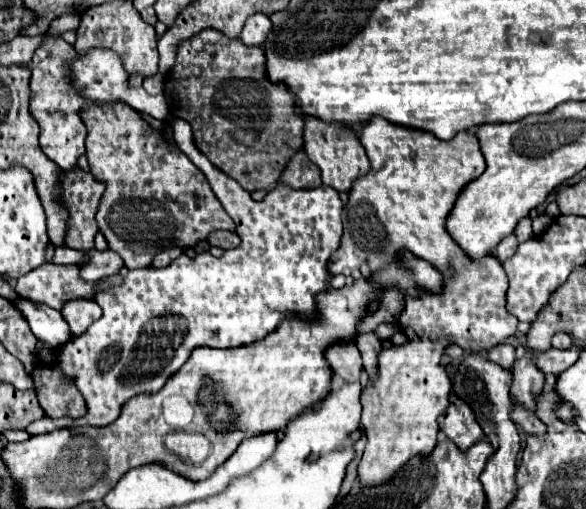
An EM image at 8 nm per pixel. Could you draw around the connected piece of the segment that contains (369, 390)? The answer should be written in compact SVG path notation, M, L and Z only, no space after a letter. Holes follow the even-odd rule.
M373 116L369 122L363 122L359 140L367 150L371 170L369 174L357 178L349 190L347 210L343 210L345 232L341 248L331 256L329 272L341 274L341 268L345 266L357 268L363 260L369 262L371 270L375 272L387 262L393 262L393 256L397 256L401 250L409 250L415 256L435 264L445 276L445 290L441 294L425 294L423 298L405 298L405 310L401 312L399 326L411 338L411 342L399 348L383 350L379 354L379 378L375 382L369 382L367 388L363 390L361 424L365 428L367 446L357 472L361 488L373 488L389 482L393 474L413 456L419 456L419 452L431 452L435 448L437 430L439 430L437 416L445 410L451 392L451 380L447 378L445 370L439 364L443 348L455 342L465 350L489 350L501 344L505 338L513 336L517 332L519 322L505 310L507 276L501 262L491 254L485 256L483 260L471 262L445 230L445 218L447 218L445 214L449 214L457 198L457 192L469 180L481 176L481 172L485 170L485 158L479 150L477 136L463 130L455 138L445 142L433 136L431 132L405 128L381 116ZM481 270L487 270L489 276L483 278Z

